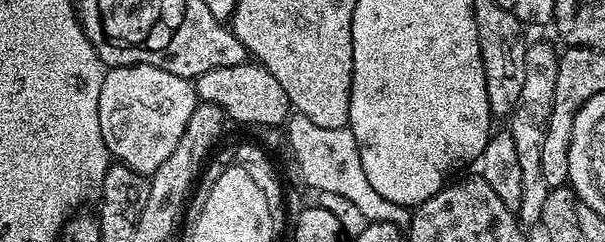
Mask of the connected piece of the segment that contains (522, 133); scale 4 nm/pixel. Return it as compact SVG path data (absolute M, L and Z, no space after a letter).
M528 43L525 54L525 87L521 89L521 98L509 117L513 146L517 146L517 159L521 161L521 206L517 210L517 216L524 225L535 226L540 223L547 196L548 186L541 174L541 146L545 142L553 110L558 65L559 52L556 49L551 49L547 44Z

